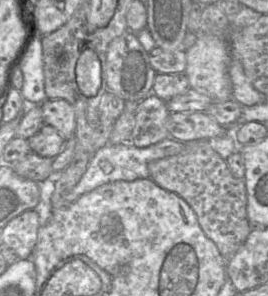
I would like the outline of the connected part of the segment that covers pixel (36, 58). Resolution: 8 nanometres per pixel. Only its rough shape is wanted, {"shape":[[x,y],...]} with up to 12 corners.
{"shape":[[42,36],[18,61],[20,92],[28,105],[46,99]]}

